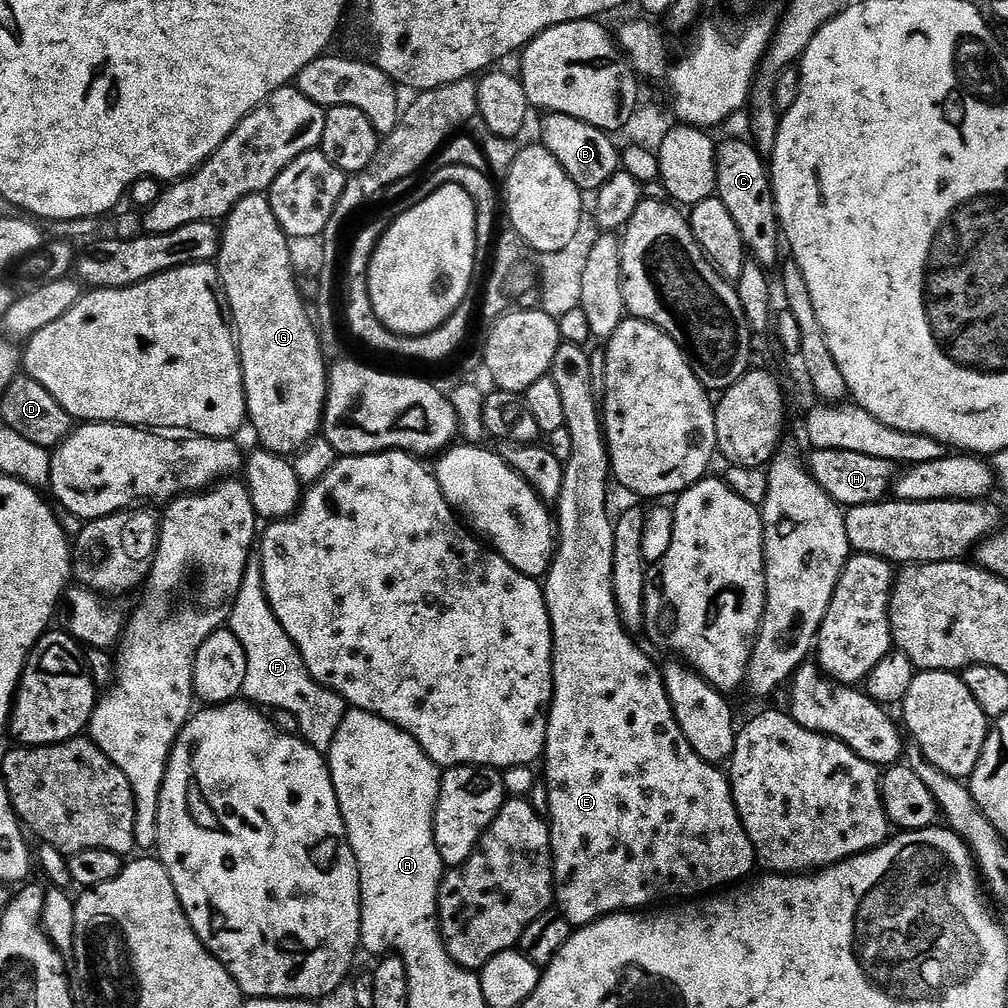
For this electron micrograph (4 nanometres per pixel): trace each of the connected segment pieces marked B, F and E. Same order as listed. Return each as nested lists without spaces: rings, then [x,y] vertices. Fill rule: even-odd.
[[[549,112],[543,117],[544,125],[540,128],[542,146],[558,158],[562,170],[570,174],[570,178],[577,186],[581,193],[591,194],[599,193],[600,187],[603,186],[614,174],[621,171],[621,149],[616,149],[616,144],[611,135],[603,132],[601,128],[590,126],[578,118],[570,118],[566,114]]]
[[[259,559],[248,561],[248,568],[242,578],[242,590],[238,590],[238,598],[232,606],[230,630],[246,650],[243,695],[264,710],[290,710],[290,714],[298,718],[300,736],[308,741],[311,748],[327,753],[344,721],[346,705],[337,692],[330,691],[313,678],[298,646],[278,622],[266,598],[264,570]]]
[[[562,342],[558,346],[558,354],[554,354],[552,380],[558,386],[562,397],[566,422],[564,426],[570,430],[571,453],[564,466],[560,499],[554,504],[554,523],[558,529],[558,543],[552,564],[548,567],[548,575],[543,577],[542,587],[544,601],[552,623],[552,706],[548,709],[548,729],[546,730],[546,746],[542,757],[544,772],[548,775],[547,815],[550,817],[552,830],[552,875],[554,877],[554,900],[559,911],[570,921],[573,929],[584,928],[601,920],[603,916],[613,916],[615,912],[635,912],[648,910],[659,900],[676,902],[681,898],[700,898],[717,890],[727,889],[737,882],[753,875],[752,867],[757,867],[756,851],[740,821],[736,802],[732,797],[732,786],[727,775],[720,773],[715,764],[708,764],[690,746],[686,734],[676,721],[672,703],[668,700],[668,691],[664,688],[664,677],[659,667],[652,665],[652,660],[635,644],[633,637],[620,621],[618,606],[614,598],[612,571],[614,570],[614,527],[613,517],[608,517],[608,480],[610,484],[610,465],[608,462],[608,441],[604,438],[602,408],[591,385],[591,358],[589,349],[578,344]]]

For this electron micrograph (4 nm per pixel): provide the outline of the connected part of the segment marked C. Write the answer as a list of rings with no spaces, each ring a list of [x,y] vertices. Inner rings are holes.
[[[728,140],[717,147],[716,195],[734,217],[751,259],[765,269],[772,270],[782,260],[782,225],[776,216],[776,196],[772,193],[772,178],[765,157],[745,140]]]

